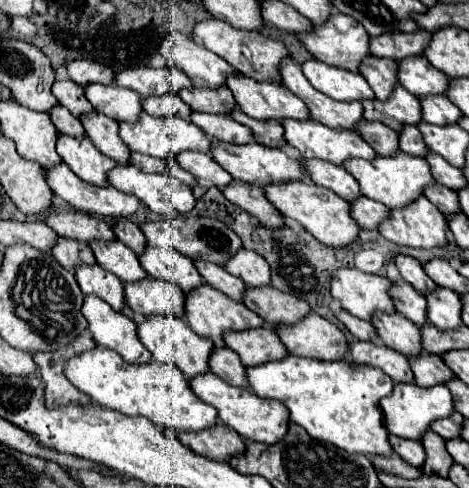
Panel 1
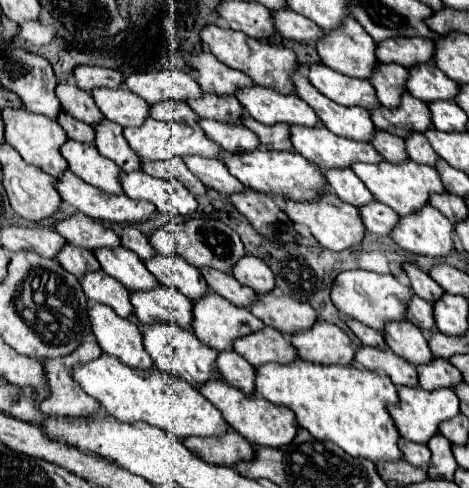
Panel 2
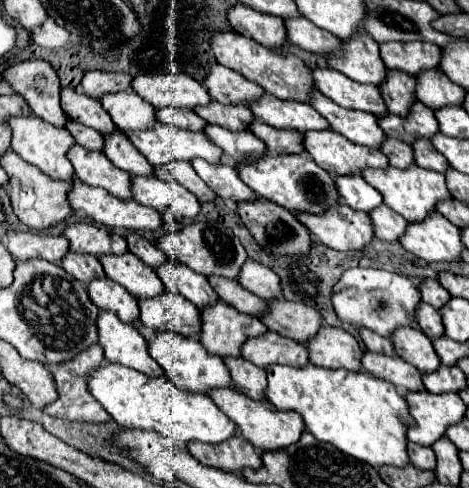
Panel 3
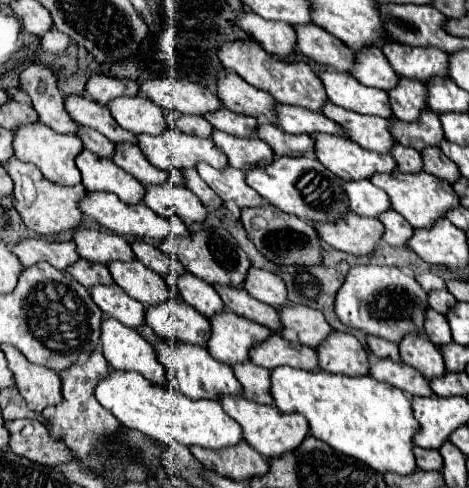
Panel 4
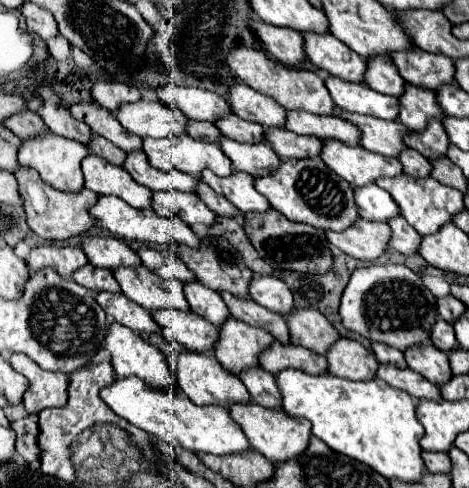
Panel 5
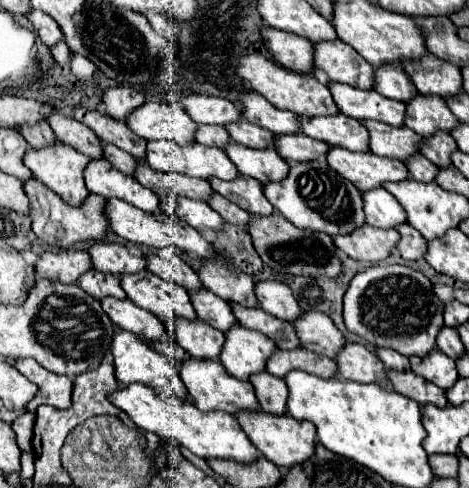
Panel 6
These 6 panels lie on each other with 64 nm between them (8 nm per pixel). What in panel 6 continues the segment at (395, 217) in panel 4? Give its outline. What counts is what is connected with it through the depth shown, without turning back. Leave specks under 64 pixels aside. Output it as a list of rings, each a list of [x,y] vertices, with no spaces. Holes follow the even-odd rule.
[[[402,224],[396,230],[402,236],[400,244],[396,248],[404,260],[420,260],[426,256],[428,240],[424,240],[424,236],[420,236],[420,232],[416,232],[410,224]]]

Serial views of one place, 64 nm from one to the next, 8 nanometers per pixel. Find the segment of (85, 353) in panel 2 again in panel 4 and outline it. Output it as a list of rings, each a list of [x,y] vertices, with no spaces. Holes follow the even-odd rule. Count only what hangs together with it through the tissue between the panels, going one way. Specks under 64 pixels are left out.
[[[92,352],[92,356],[84,364],[74,364],[68,368],[68,372],[62,372],[62,382],[64,382],[64,402],[58,406],[50,406],[42,412],[46,420],[46,430],[50,432],[52,438],[64,442],[74,456],[80,456],[82,460],[86,458],[86,452],[90,450],[88,442],[88,432],[116,432],[120,428],[120,422],[116,422],[116,416],[108,412],[94,396],[94,388],[102,378],[110,374],[110,364],[102,356],[102,352]]]

